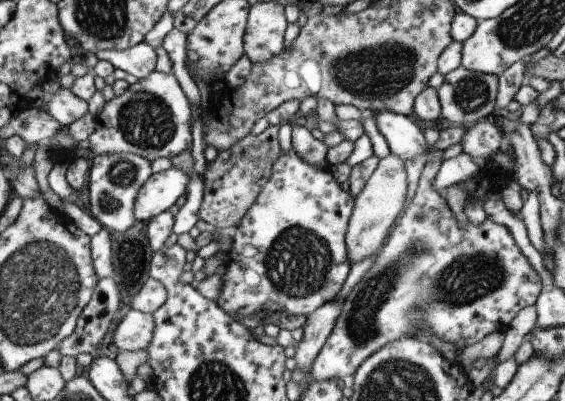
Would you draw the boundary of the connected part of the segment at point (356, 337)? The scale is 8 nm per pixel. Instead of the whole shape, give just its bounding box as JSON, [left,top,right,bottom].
[308,157,540,382]

